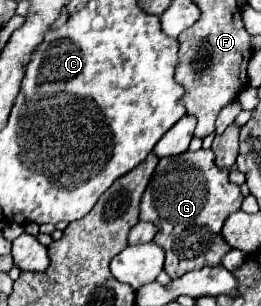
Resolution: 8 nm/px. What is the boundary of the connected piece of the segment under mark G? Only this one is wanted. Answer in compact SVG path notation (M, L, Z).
M196 151L196 153L182 153L176 157L164 157L160 159L148 187L146 193L142 197L140 203L140 217L144 221L150 221L158 227L158 233L154 237L154 243L160 245L166 251L166 263L164 263L164 271L176 279L186 275L192 269L202 269L202 267L220 267L222 265L222 257L232 249L220 235L220 229L226 221L226 217L234 211L240 209L242 203L242 195L240 195L240 187L232 185L228 181L228 171L218 169L214 165L214 153L212 151Z

